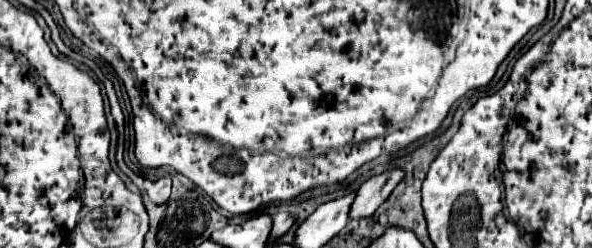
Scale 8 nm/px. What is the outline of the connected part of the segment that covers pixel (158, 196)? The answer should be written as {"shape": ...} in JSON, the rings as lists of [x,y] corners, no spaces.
{"shape":[[[136,177],[136,183],[142,187],[144,193],[148,193],[148,197],[150,197],[154,203],[166,203],[166,199],[170,197],[170,187],[172,187],[170,179],[160,177],[160,179],[152,181],[152,179]]]}

